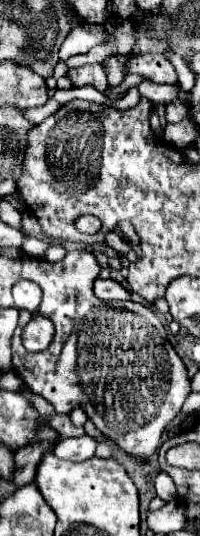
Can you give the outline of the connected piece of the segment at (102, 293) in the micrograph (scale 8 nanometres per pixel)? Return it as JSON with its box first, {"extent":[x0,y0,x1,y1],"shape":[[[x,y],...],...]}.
{"extent":[95,279,131,301],"shape":[[[97,279],[95,281],[95,295],[101,301],[119,301],[119,299],[131,299],[131,293],[117,283],[115,279]]]}

